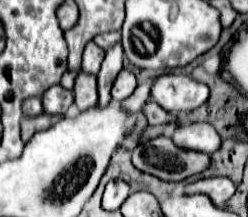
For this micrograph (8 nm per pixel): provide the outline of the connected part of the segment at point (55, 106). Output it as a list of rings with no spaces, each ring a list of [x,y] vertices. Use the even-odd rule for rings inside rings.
[[[61,85],[47,89],[43,95],[43,109],[49,115],[65,115],[71,105],[73,105],[73,91],[63,89]]]

